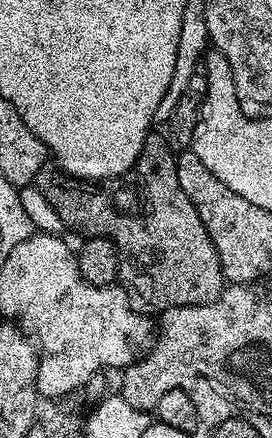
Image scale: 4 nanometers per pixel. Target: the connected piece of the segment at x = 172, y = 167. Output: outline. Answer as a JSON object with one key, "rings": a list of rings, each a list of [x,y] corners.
{"rings":[[[157,133],[150,134],[132,169],[115,179],[78,179],[56,165],[47,165],[39,169],[35,184],[70,232],[78,231],[81,237],[90,239],[104,237],[113,240],[121,258],[120,286],[129,292],[129,302],[141,313],[160,313],[166,307],[194,307],[213,303],[227,286],[225,274],[219,265],[219,253],[203,221],[199,221],[199,213],[195,205],[191,205],[191,197],[187,197],[187,193],[183,193],[179,186],[177,155],[162,136],[161,139]]]}

